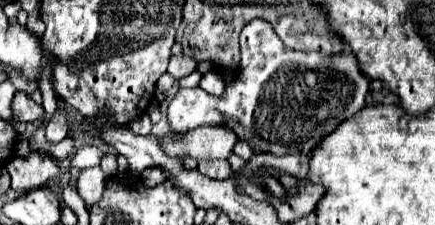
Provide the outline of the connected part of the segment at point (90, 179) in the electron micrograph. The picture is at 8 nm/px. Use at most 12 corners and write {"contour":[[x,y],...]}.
{"contour":[[100,167],[84,169],[78,177],[78,195],[96,205],[106,189]]}

